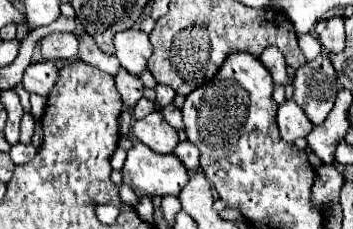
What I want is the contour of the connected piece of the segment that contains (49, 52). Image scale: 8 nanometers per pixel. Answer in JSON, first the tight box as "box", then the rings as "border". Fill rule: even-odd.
{"box":[39,33,77,59],"border":[[[51,33],[39,41],[45,59],[75,59],[77,57],[77,37],[73,33]]]}

